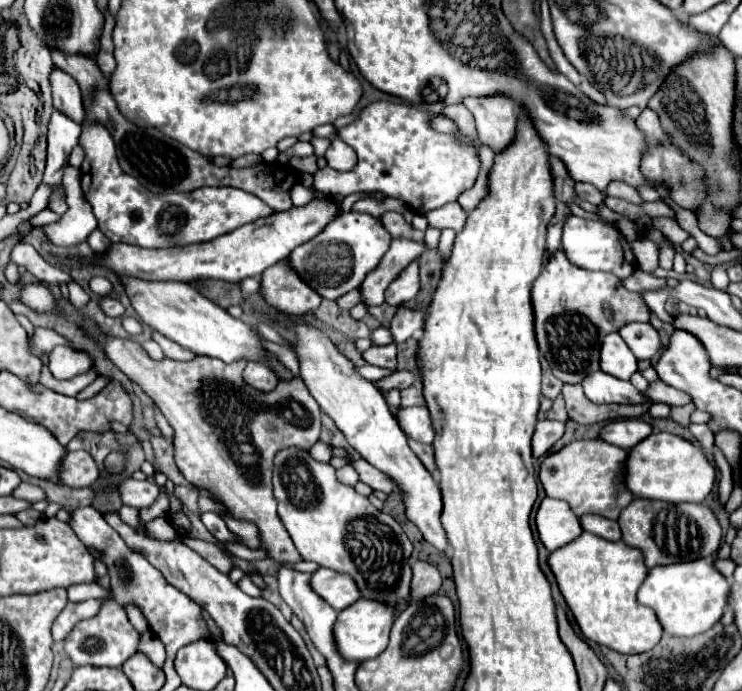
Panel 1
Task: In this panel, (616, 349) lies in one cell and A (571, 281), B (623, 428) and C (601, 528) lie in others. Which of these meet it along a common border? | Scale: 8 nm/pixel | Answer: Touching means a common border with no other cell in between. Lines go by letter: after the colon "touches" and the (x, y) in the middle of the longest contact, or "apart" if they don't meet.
A: touches (600, 344)
B: apart
C: apart

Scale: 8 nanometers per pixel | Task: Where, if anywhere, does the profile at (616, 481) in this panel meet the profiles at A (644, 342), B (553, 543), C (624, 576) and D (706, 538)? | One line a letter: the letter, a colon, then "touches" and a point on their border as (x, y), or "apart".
A: apart
B: touches (566, 503)
C: apart
D: touches (623, 509)

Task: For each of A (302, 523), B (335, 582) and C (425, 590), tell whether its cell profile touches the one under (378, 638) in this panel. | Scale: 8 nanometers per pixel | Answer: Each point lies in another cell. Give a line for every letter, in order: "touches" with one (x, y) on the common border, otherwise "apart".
A: touches (382, 603)
B: touches (350, 604)
C: apart

